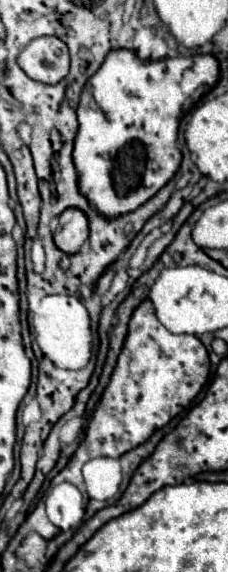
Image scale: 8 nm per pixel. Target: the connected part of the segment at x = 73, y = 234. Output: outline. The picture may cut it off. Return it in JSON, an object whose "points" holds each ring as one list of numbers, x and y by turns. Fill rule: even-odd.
{"points":[[68,207,58,217,58,229,54,231,56,245,66,253,78,253,80,245,88,239,88,219,84,211]]}

